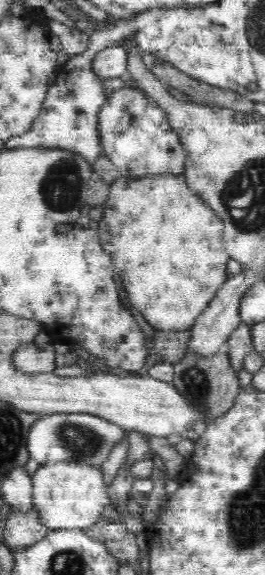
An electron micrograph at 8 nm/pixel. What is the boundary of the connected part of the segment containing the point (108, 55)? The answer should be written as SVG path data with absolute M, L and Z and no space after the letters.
M114 43L114 45L102 49L95 55L91 64L91 70L101 80L125 77L130 56L130 50L126 51L121 44Z

